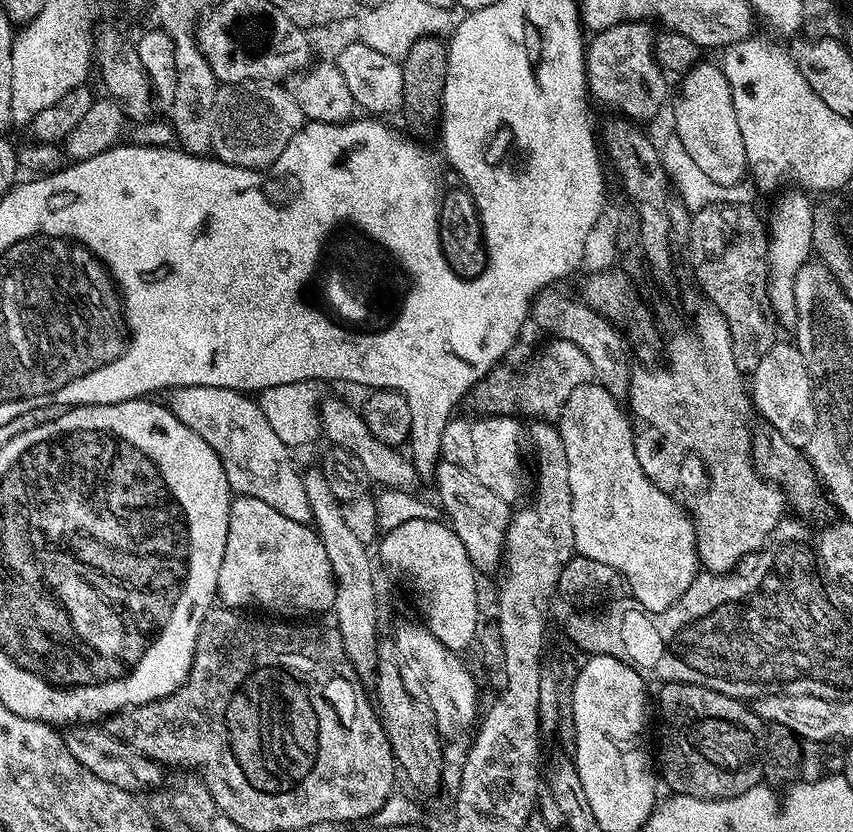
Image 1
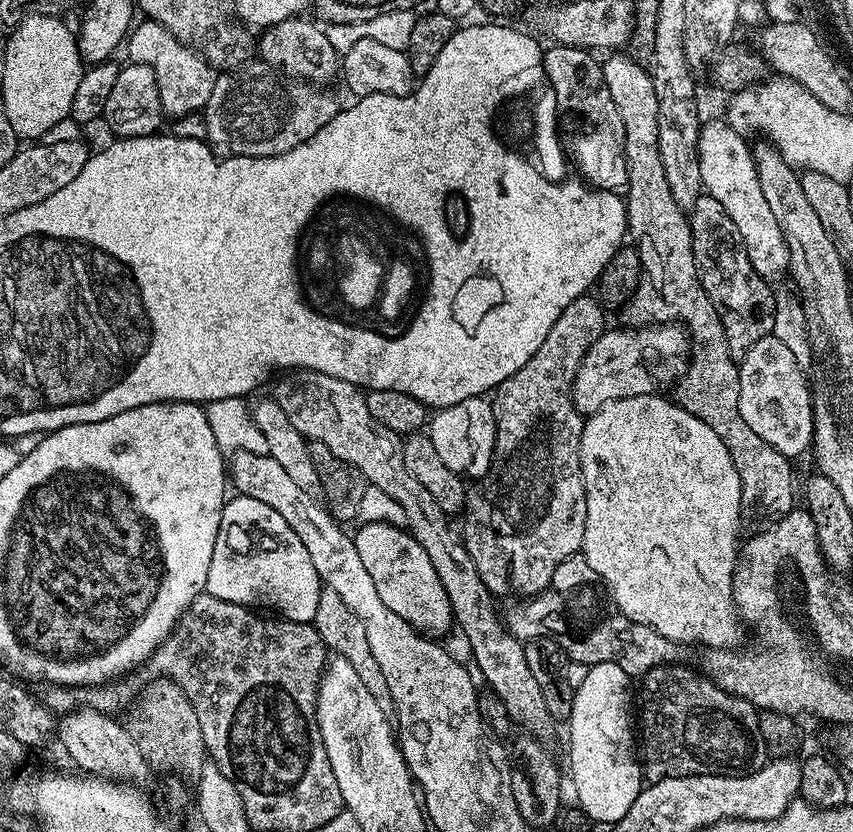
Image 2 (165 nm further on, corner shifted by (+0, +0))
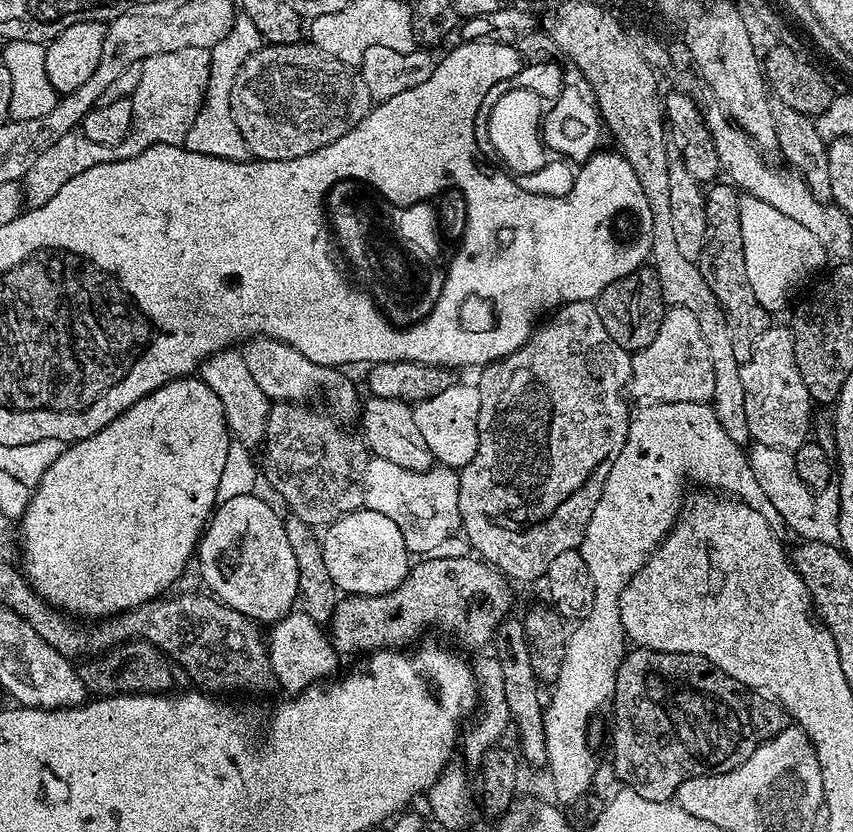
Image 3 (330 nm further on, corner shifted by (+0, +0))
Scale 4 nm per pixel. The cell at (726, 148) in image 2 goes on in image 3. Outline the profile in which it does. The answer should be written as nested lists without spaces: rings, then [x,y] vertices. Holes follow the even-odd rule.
[[[741,195],[738,218],[742,222],[746,278],[750,278],[754,298],[762,302],[769,314],[776,314],[787,302],[788,292],[794,291],[811,272],[819,273],[825,267],[824,247],[822,242],[818,242],[818,238],[814,238],[814,234],[810,234],[810,230],[806,230],[806,226],[794,222],[794,218],[786,218],[782,210],[774,210],[774,206],[770,206],[770,202],[764,202],[762,198]]]

